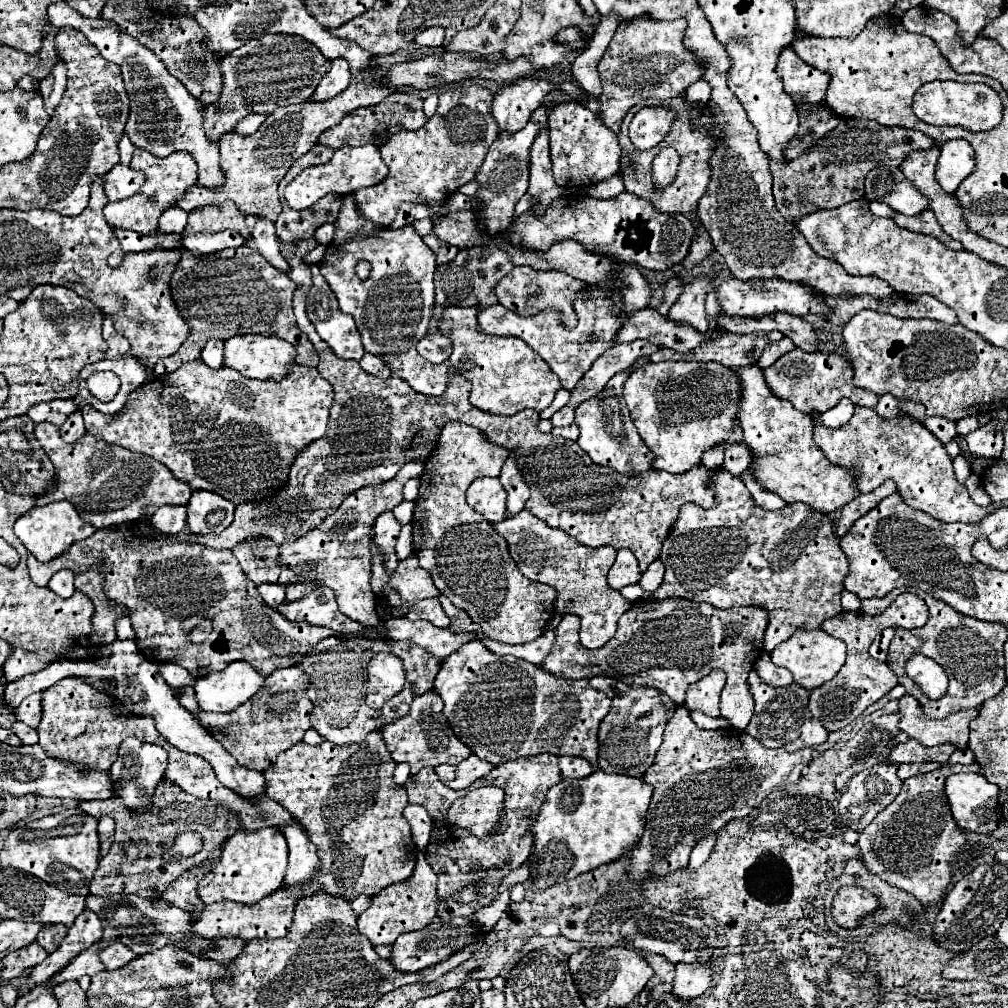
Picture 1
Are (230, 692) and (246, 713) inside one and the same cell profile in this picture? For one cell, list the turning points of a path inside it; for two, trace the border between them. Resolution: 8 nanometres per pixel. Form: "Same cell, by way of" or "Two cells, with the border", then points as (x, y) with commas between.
Two cells, with the border (193, 687), (199, 710), (208, 713), (229, 713), (247, 702), (250, 697), (253, 697), (265, 683), (265, 677)

